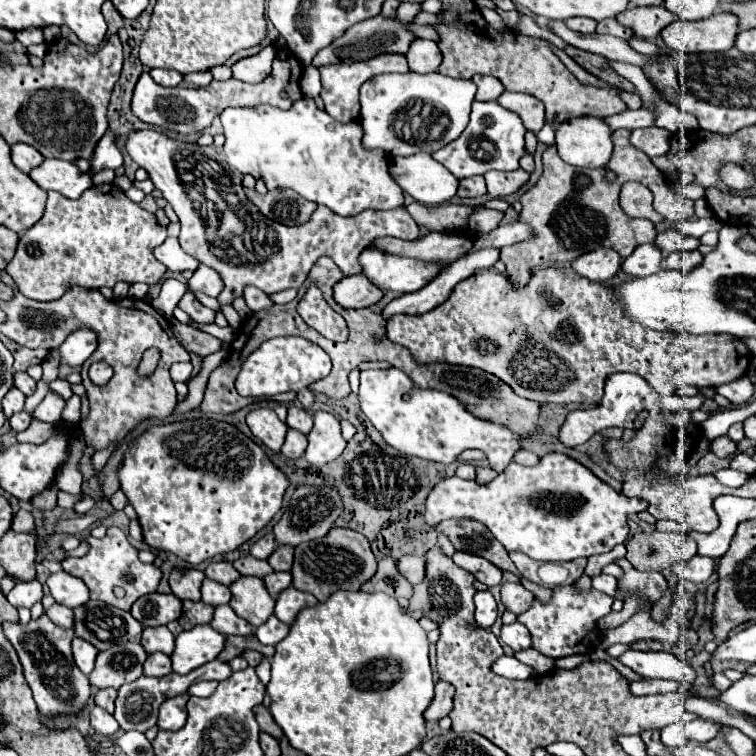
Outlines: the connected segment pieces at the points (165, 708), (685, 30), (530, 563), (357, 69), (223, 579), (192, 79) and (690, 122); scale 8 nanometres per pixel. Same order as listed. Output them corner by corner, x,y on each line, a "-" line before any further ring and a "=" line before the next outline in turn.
181,694
181,696
169,698
169,700
165,700
165,704
161,704
159,720
157,720
159,730
175,732
175,730
183,728
185,720
187,720
187,708
185,708
187,700
189,700
189,694
=
717,12
699,22
675,20
661,30
661,38
669,52
725,52
733,48
737,32
737,16
=
511,552
509,556
511,556
511,560
515,562
519,574
521,574
525,580
531,580
531,582
535,582
535,584
539,584
539,586
545,586
545,584
541,582
541,578
537,576
537,570
539,570
541,562
531,560
529,556
525,556
525,554
521,554
521,552
=
385,54
385,56
375,56
363,62
353,62
353,64
337,64
337,66
321,66
321,98
325,102
325,112
329,112
329,116
333,116
337,122
355,122
359,116
359,88
365,80
373,78
375,74
383,74
383,72
407,72
407,60
405,56
397,56
397,54
=
213,562
213,564
209,564
209,566
205,568
205,576
207,576
209,580
215,580
215,582
225,584
225,586
229,586
229,584
233,584
235,580
241,578
241,574
239,574
229,562
=
205,70
205,72
197,72
197,74
189,74
183,78
187,84
193,84
193,86
207,86
209,80
213,80
211,72
=
611,62
611,64
615,68
615,72
619,72
619,76
625,76
635,86
635,92
643,100
643,108
649,106
655,112
655,124
657,126
671,130
673,135
698,129
698,121
691,114
681,112
673,104
667,104
657,94
657,90
653,90
651,82
647,80
647,76
645,76
645,72
641,68
635,68
631,64
627,66
627,64
621,64
621,62

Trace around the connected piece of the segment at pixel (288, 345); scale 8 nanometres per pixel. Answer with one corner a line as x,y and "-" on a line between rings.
289,336
289,338
271,338
267,342
263,342
243,364
239,376
237,376
237,391
241,396
251,396
254,398
272,398
280,393
295,390
299,402
311,410
313,406
313,394
307,390
309,384
313,384
320,379
325,378
331,370
331,360
325,354
325,350
321,350
317,344
305,340
305,338
297,338
297,336

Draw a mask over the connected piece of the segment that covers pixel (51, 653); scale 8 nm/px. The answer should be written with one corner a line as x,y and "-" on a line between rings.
43,614
41,618
31,620
29,624
5,622
3,632
9,638
9,642
15,646
19,660
23,664
25,680
33,690
37,708
47,720
53,720
55,716
63,716
63,714
79,714
81,710
87,708
91,696
89,680
73,660
73,652
71,652
71,640
75,636
73,630
57,628

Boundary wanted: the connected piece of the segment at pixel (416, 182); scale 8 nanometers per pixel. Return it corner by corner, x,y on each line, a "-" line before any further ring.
427,152
395,158
389,166
389,174
405,194
425,206
437,206
451,200
459,184
457,178

